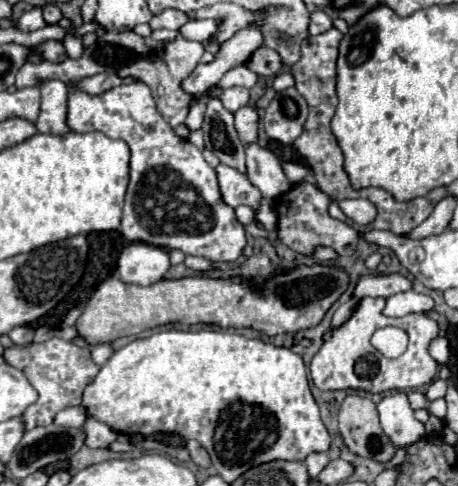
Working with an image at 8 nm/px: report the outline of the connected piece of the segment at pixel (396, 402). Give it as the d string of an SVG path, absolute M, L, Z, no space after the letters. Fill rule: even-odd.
M394 392L378 402L380 426L394 446L414 444L424 436L424 424L414 418L414 410L408 404L404 392Z

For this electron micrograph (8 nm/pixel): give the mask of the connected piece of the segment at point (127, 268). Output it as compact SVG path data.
M142 242L128 244L118 258L116 276L124 282L138 284L138 286L150 286L164 278L164 274L170 268L168 250L148 246Z

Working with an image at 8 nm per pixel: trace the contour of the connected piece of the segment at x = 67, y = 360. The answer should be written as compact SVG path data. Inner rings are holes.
M58 336L42 342L42 344L32 344L28 348L14 346L4 352L4 358L8 364L20 368L24 374L28 374L28 382L38 390L38 400L26 408L22 420L24 420L24 430L32 430L36 426L48 426L54 422L54 416L68 406L80 406L84 388L92 384L96 378L96 372L100 372L100 366L92 362L90 350L80 348L74 342L66 342Z

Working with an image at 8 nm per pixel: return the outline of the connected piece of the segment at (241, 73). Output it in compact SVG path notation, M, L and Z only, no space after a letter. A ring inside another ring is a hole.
M236 66L232 70L228 70L222 80L218 82L222 88L230 88L230 86L244 86L244 88L252 88L256 84L258 78L254 78L256 74L248 68L248 66Z

